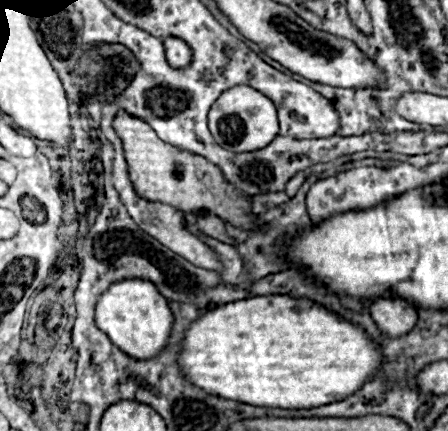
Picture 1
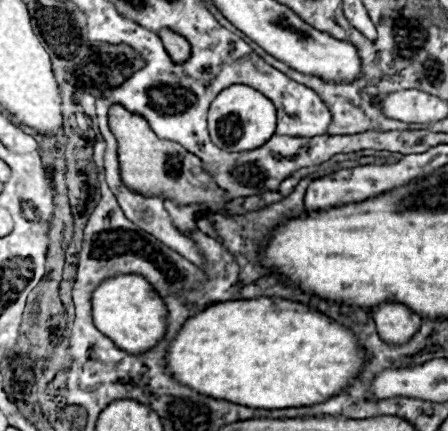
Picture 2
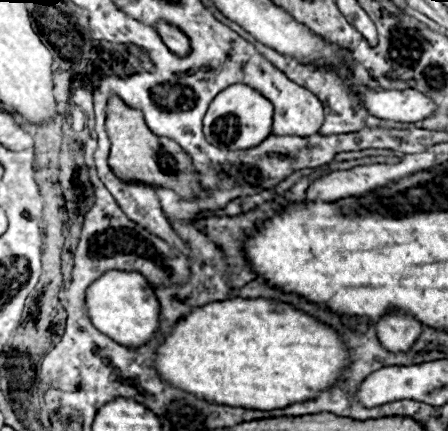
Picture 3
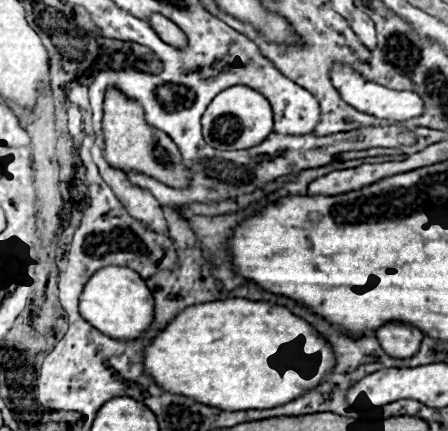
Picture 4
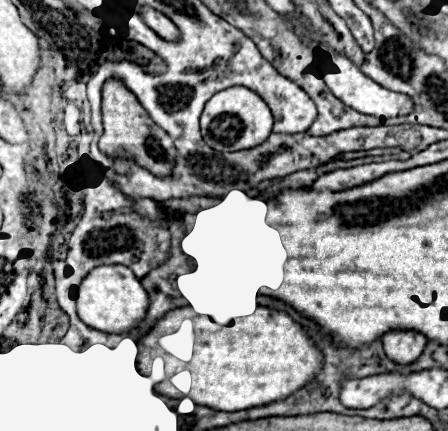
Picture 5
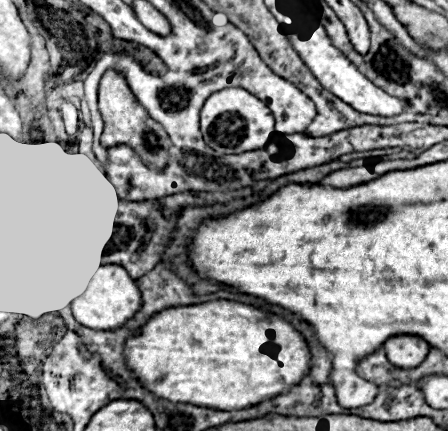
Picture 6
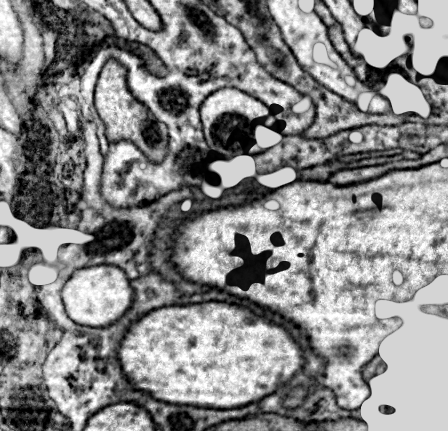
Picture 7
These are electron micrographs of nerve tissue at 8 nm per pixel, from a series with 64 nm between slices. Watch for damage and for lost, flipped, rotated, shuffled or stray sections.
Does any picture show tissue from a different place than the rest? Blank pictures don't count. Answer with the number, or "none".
none

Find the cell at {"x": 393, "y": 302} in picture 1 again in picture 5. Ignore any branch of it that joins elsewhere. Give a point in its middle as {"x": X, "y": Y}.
{"x": 405, "y": 347}

